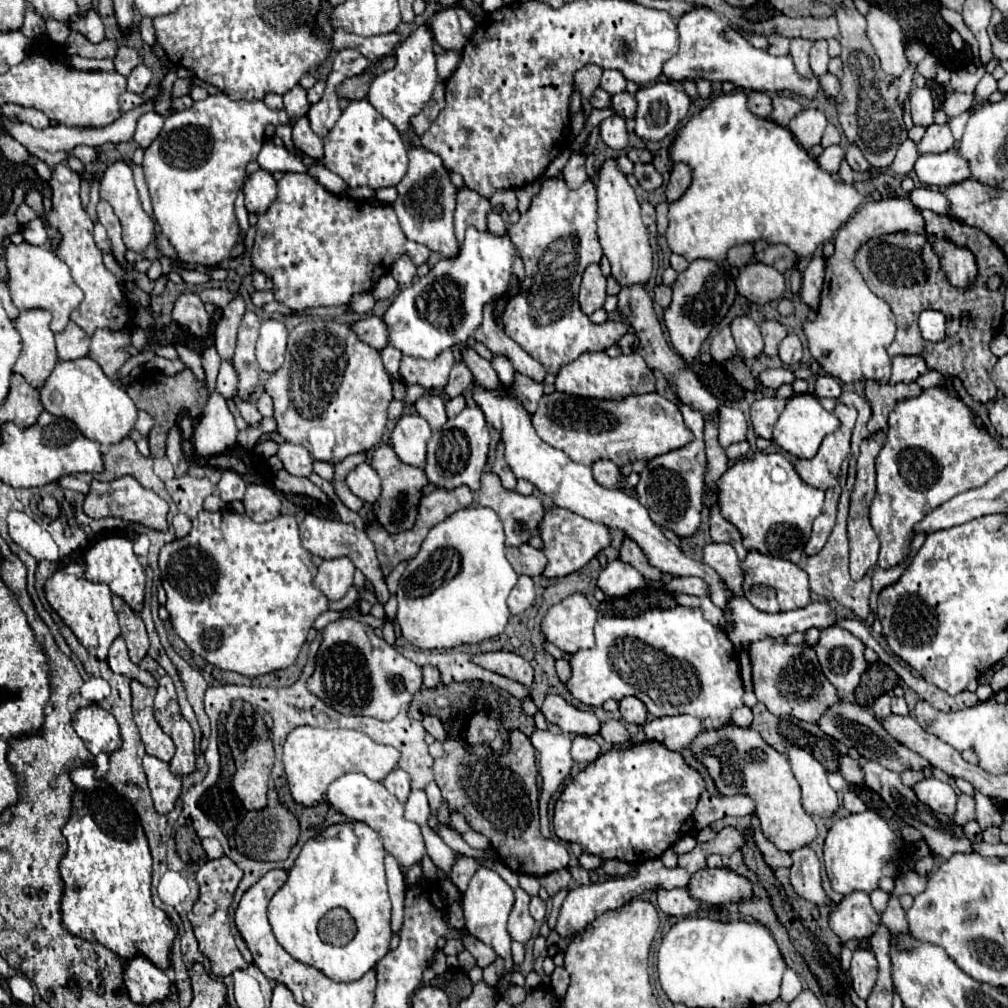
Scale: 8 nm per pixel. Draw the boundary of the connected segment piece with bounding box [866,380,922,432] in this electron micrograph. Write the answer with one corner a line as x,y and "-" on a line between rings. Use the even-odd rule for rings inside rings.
874,380
866,382
866,398
872,406
872,418
868,422
868,430
870,432
878,432
878,430
886,430
888,428
888,414
894,408
894,404
898,400
904,398
916,398
920,396
922,388
916,382
910,384
878,384

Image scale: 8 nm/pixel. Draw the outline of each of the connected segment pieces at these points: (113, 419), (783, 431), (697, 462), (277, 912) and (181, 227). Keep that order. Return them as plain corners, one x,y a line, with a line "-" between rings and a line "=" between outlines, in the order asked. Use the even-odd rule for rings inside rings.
92,358
56,362
52,374
40,388
40,402
46,412
72,420
84,436
100,444
114,444
126,438
138,418
128,394
112,384
=
812,394
792,396
786,402
786,408
774,426
774,442
780,448
784,448
786,452
794,454
796,458
812,458
812,456
816,456
824,436
834,432
838,428
838,424
840,424
838,418
832,412
824,410
822,404
816,400
816,396
812,396
=
680,404
680,412
684,416
684,424
692,432
692,442
684,448
666,452
664,456
656,456
648,462
646,470
640,474
640,482
636,486
640,504
648,510
650,518
672,530
678,536
690,536
700,526
700,510
702,510
702,494
704,494
704,468
706,468
706,454
704,454
704,420
700,412
=
364,822
332,824
308,840
288,872
286,884
268,904
268,920
278,944
294,960
322,970
334,982
360,980
386,956
392,938
384,858
382,836
-
332,908
348,910
356,922
358,932
346,946
326,944
318,936
318,922
=
224,94
208,96
206,100
194,102
188,110
174,112
166,118
164,128
158,138
146,148
142,170
154,202
154,216
162,228
162,234
176,248
178,256
186,262
214,266
222,258
228,258
238,240
238,218
234,212
234,202
244,186
246,166
256,160
260,146
264,142
266,124
288,124
294,126
286,110
270,110
260,100
230,100

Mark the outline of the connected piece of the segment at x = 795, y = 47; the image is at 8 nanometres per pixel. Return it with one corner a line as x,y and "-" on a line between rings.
794,38
790,40
790,56
794,60
794,66
796,66
796,72
802,76
802,78
812,78
812,70
808,66
808,52
812,48
812,42
810,40
804,40
804,38

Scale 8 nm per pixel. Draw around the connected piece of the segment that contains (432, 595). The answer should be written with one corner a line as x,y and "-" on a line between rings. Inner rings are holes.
464,508
436,524
398,584
396,620
402,636
420,650
446,650
500,636
510,618
506,598
518,582
504,550
504,530
490,508

